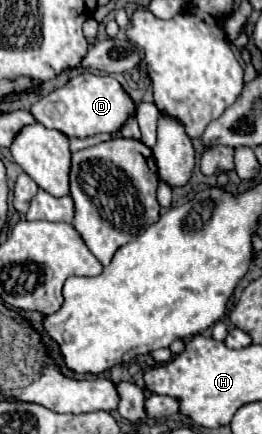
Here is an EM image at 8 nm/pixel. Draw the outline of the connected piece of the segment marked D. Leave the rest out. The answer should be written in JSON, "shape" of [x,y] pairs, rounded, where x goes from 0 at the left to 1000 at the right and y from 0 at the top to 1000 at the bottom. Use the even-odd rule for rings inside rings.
{"shape":[[[302,166],[256,184],[233,203],[187,212],[149,235],[134,235],[111,258],[179,295],[233,300],[248,313],[324,318],[355,309],[431,309],[462,295],[477,272],[515,253],[508,230],[477,217],[469,198],[416,171],[363,166]]]}

